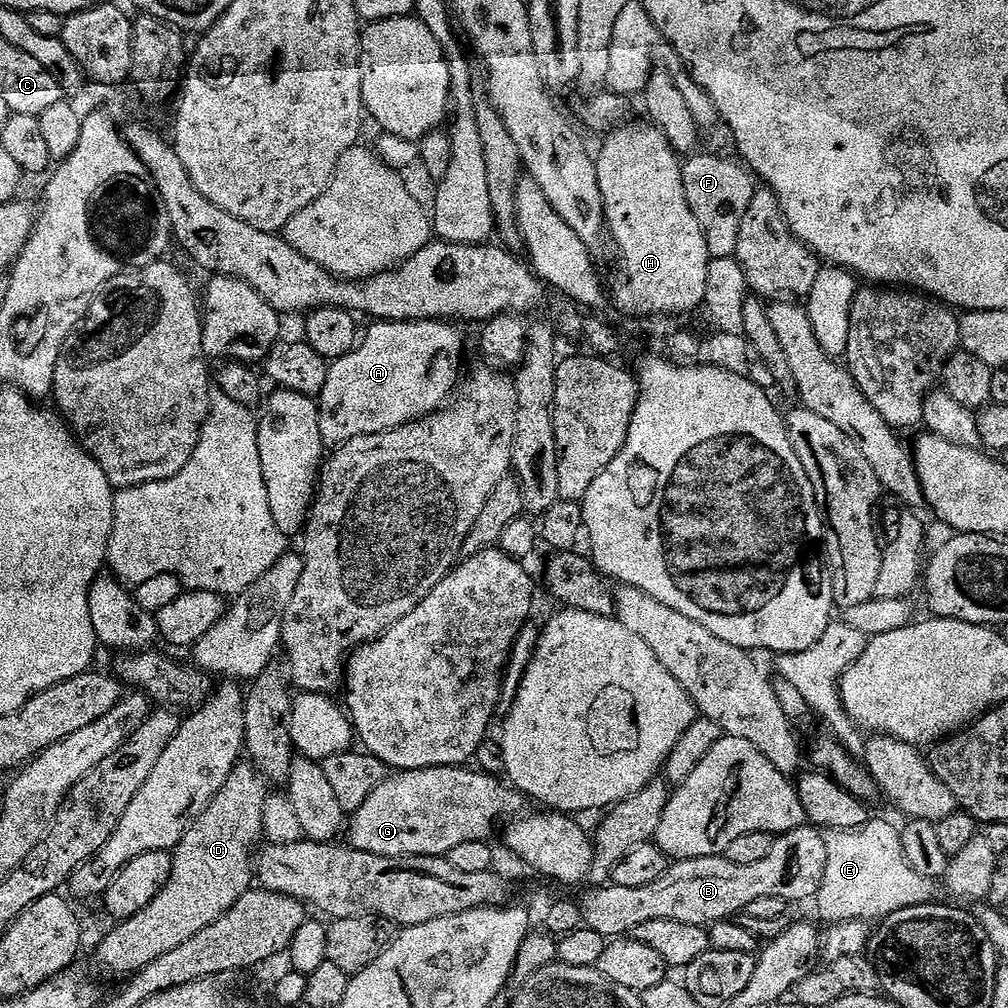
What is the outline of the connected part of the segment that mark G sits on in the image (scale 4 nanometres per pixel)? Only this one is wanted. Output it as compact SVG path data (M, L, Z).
M449 766L447 768L419 768L418 770L406 770L405 772L396 770L391 774L385 775L384 781L376 787L374 794L370 794L370 798L366 798L366 802L362 802L362 806L358 806L358 810L351 813L350 819L346 824L347 843L353 848L369 852L370 854L378 854L379 856L389 856L390 858L398 858L399 856L443 856L447 857L450 850L454 850L454 846L462 846L462 842L478 842L479 840L488 840L491 832L495 830L496 823L499 820L507 821L509 818L516 818L525 811L526 797L524 793L517 792L511 783L505 782L503 779L490 776L487 772L473 770L468 766Z

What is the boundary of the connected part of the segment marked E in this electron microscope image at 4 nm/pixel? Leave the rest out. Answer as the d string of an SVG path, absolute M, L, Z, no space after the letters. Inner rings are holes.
M869 819L854 830L828 830L826 842L826 874L814 897L814 905L827 922L866 920L879 922L885 916L910 906L929 903L937 885L927 880L906 858L898 828L884 820Z

